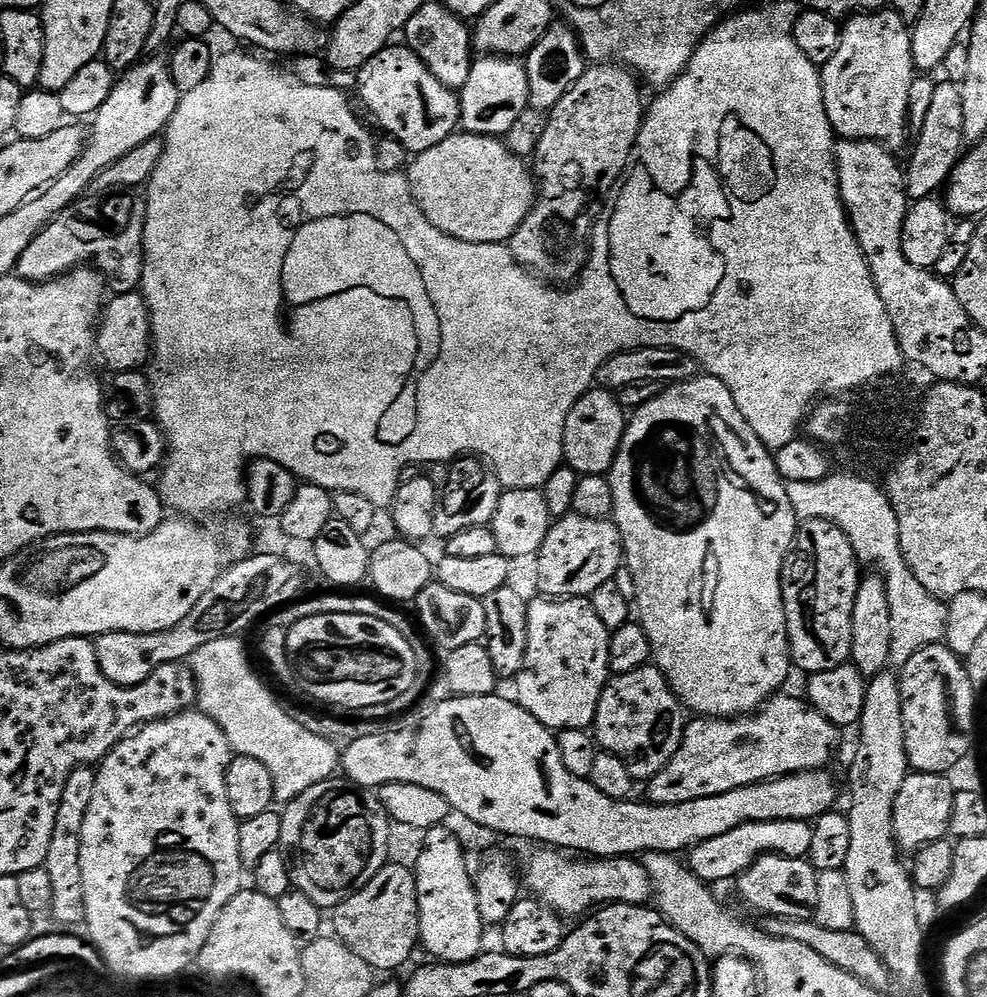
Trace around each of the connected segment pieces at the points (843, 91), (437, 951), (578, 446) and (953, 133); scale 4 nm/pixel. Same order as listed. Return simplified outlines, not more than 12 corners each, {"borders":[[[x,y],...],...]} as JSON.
{"borders":[[[845,19],[820,73],[833,133],[902,147],[912,34]],[[448,826],[414,863],[420,944],[433,961],[479,956],[474,872]],[[593,387],[566,418],[564,460],[580,476],[611,473],[626,410]],[[937,83],[906,160],[909,201],[947,185],[962,153],[959,84]]]}

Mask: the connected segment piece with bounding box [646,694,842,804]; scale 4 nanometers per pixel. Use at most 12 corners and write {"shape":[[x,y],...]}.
{"shape":[[807,699],[692,718],[654,804],[829,767],[841,729]]}

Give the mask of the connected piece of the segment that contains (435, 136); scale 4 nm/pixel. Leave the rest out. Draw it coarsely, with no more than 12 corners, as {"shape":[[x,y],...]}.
{"shape":[[407,46],[358,73],[360,100],[411,154],[461,127],[460,97]]}

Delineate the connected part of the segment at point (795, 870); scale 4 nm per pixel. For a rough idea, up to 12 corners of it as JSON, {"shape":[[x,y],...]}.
{"shape":[[759,856],[738,877],[764,918],[807,920],[818,873],[807,859]]}

